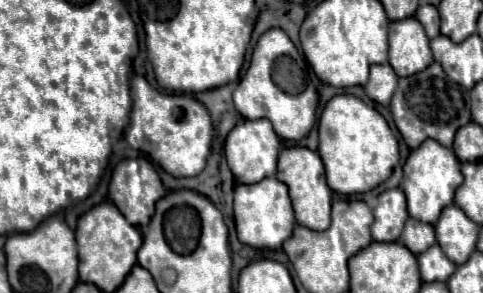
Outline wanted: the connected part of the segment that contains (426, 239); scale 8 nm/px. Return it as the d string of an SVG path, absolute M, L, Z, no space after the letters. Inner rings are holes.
M408 218L406 226L404 226L404 232L400 236L400 242L406 244L406 248L410 248L410 252L420 254L436 242L434 226L426 224L426 222L420 222L420 220L414 220L414 218Z

